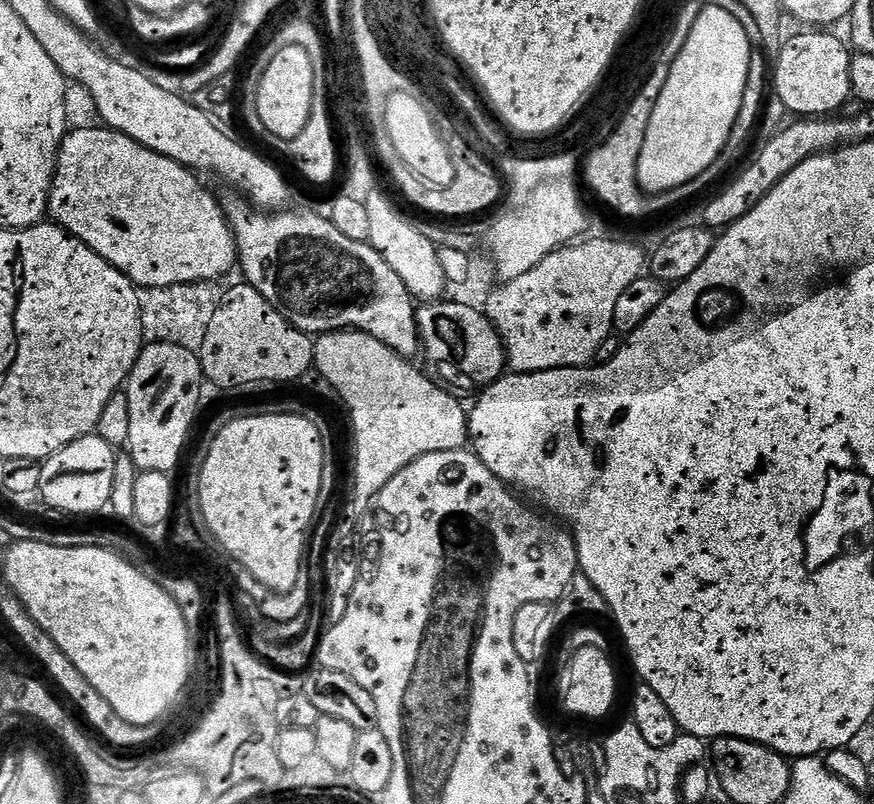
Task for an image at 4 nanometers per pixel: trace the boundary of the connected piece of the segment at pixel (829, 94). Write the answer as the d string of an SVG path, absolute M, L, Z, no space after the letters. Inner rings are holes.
M801 30L794 36L783 41L782 47L774 60L774 80L776 76L776 96L800 118L828 118L831 112L836 112L844 103L852 100L850 84L850 62L853 53L848 52L849 45L839 40L828 30Z

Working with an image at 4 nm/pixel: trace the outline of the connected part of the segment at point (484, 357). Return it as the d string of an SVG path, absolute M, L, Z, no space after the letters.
M449 298L443 302L424 302L416 309L416 329L420 332L422 356L424 352L432 363L431 371L445 385L461 384L464 388L483 390L505 375L504 344L483 311L460 306Z

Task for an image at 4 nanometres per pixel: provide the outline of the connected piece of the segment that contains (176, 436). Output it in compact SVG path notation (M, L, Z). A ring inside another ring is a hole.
M145 343L141 348L134 370L126 381L130 402L130 438L126 452L140 472L175 473L196 420L200 383L205 380L204 367L197 353L173 344Z

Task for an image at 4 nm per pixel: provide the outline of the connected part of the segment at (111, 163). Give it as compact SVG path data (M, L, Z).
M107 126L99 127L73 127L60 144L60 153L56 155L56 170L52 173L52 188L48 191L48 209L46 212L51 223L60 225L74 238L78 238L86 246L90 246L90 250L94 250L102 259L110 262L122 274L126 274L126 278L130 278L137 289L216 282L219 281L219 276L226 275L231 268L235 269L238 264L238 257L236 255L236 239L232 236L232 227L228 225L228 220L224 216L221 201L219 199L216 201L200 185L201 177L193 169L186 168L162 154L151 152L150 149L142 147L138 142L134 142L134 138L130 138L126 134L114 132Z

